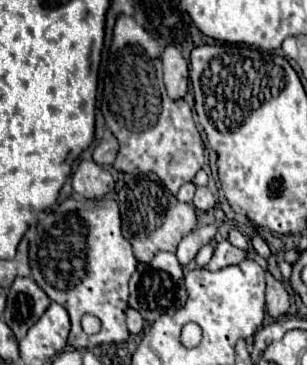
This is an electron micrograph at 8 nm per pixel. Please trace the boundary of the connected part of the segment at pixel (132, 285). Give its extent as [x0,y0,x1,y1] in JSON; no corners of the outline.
[129,252,187,322]

